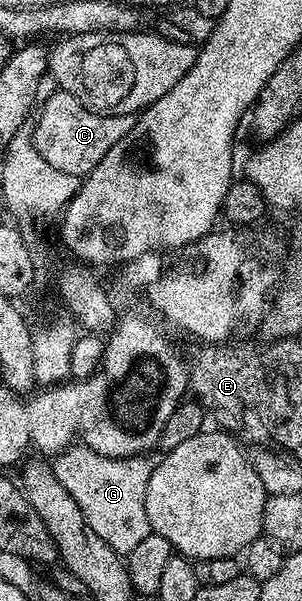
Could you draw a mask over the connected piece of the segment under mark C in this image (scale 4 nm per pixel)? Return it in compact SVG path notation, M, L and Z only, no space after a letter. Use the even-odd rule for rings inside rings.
M54 89L45 99L46 96L41 100L33 120L32 142L36 153L40 153L48 165L60 169L60 173L86 176L93 167L100 165L104 153L108 153L120 137L127 135L134 124L134 115L102 115L98 111L89 111L76 97L72 97L72 93L61 89Z

